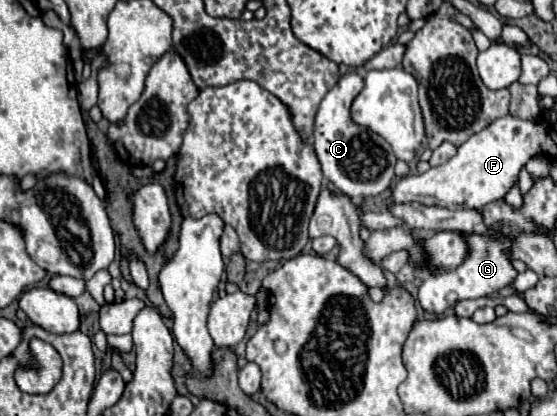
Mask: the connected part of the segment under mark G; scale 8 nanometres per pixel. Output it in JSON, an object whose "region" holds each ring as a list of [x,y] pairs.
{"region":[[[464,235],[466,243],[468,243],[468,257],[466,261],[452,269],[452,271],[444,271],[438,275],[428,275],[428,279],[424,279],[424,283],[420,285],[418,291],[418,301],[422,305],[422,309],[426,313],[434,313],[434,315],[444,315],[448,313],[448,309],[452,309],[460,299],[478,299],[478,297],[486,297],[494,291],[500,291],[502,287],[510,285],[514,281],[514,277],[518,275],[510,263],[510,259],[506,257],[504,249],[510,247],[510,243],[500,243],[496,239],[490,237],[482,237],[482,235]]]}

